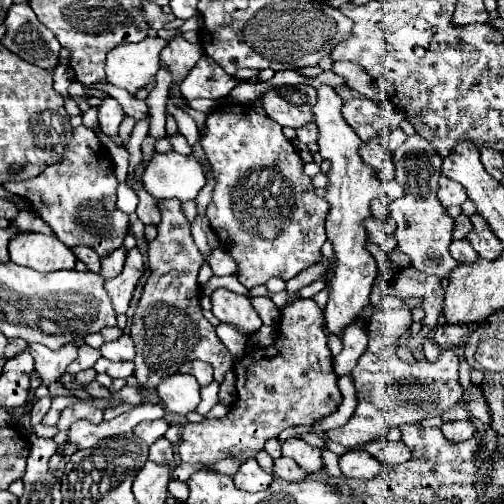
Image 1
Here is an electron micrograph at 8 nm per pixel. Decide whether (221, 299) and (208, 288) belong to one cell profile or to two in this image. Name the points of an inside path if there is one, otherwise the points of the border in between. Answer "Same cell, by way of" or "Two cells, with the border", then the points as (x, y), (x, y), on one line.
Two cells, with the border (210, 297), (212, 292), (218, 288), (227, 288), (231, 292), (248, 296)

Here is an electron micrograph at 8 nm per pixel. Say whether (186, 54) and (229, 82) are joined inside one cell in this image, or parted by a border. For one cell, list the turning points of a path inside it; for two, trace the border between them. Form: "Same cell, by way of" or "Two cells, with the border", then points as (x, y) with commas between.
Two cells, with the border (179, 83), (184, 81), (186, 76), (189, 76), (190, 70), (192, 70), (196, 62), (203, 55)

